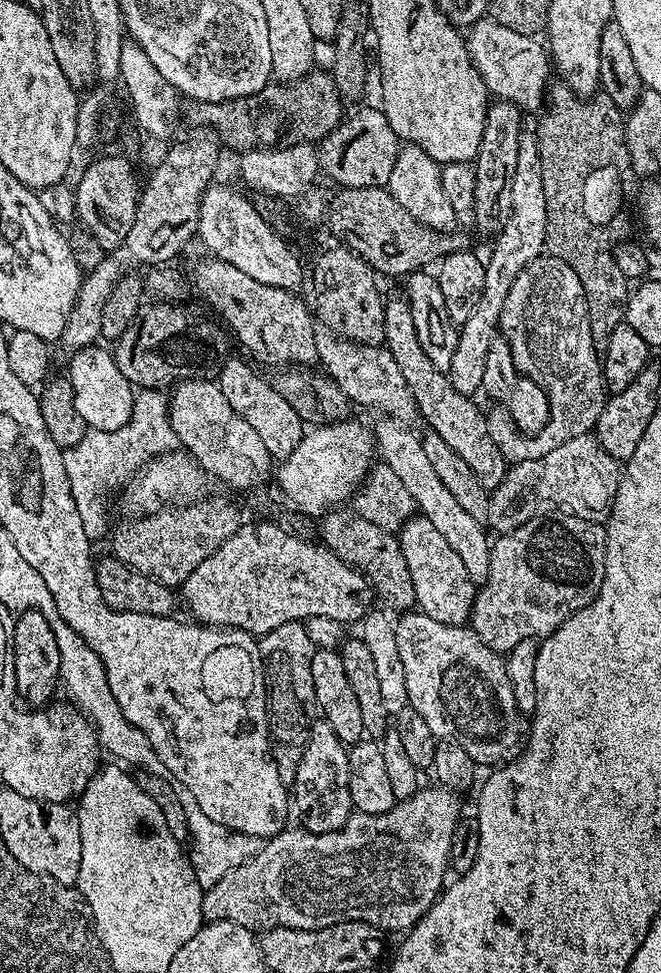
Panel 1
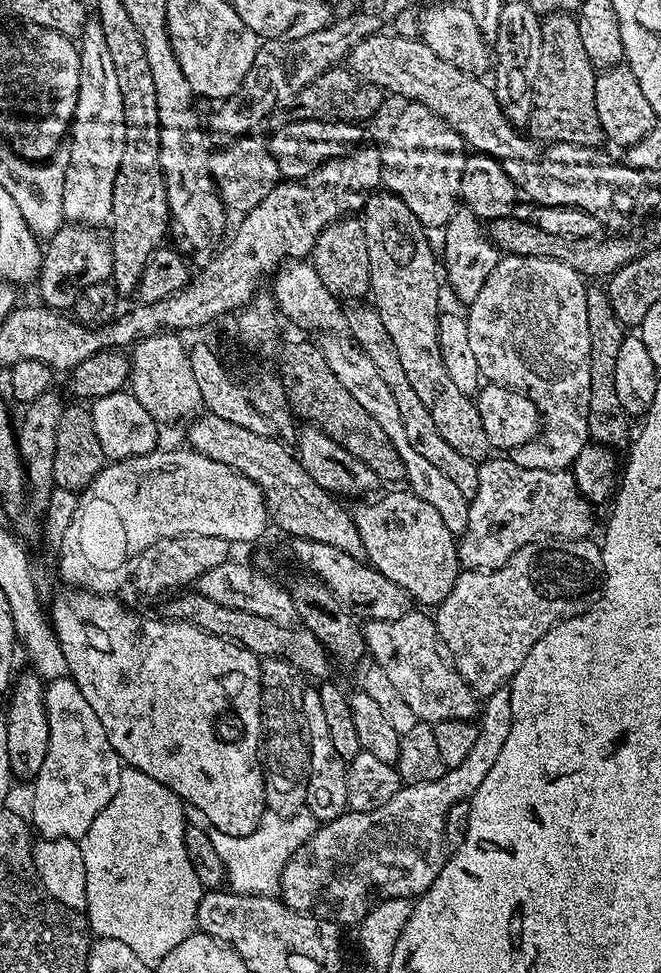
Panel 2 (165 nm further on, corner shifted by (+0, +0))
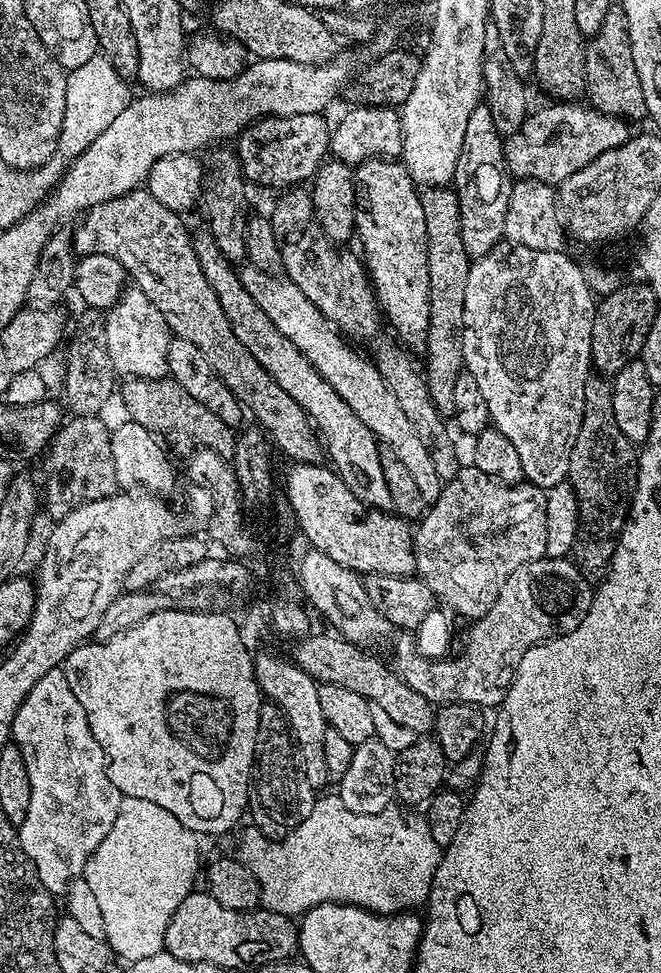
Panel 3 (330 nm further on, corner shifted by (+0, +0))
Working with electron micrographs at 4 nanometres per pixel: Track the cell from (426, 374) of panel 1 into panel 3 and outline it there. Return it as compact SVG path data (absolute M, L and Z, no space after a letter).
M396 158L367 160L355 169L355 173L357 187L355 235L358 240L360 236L361 242L364 243L362 256L366 261L372 286L376 290L376 298L386 313L387 323L389 320L396 327L397 334L401 336L399 339L413 353L423 353L430 326L430 266L428 265L426 214L422 214L418 185L403 163Z

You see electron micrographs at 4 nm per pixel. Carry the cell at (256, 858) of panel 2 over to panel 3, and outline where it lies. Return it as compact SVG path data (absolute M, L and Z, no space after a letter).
M321 795L299 828L291 829L283 838L269 838L256 826L246 829L240 836L238 859L252 871L254 878L258 878L261 905L267 911L289 918L303 917L314 906L330 903L356 904L382 916L407 912L415 909L415 904L423 905L427 901L442 849L434 842L423 815L407 816L396 811L354 814L354 810L346 810L339 795Z

